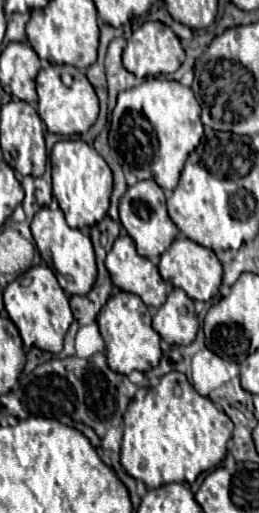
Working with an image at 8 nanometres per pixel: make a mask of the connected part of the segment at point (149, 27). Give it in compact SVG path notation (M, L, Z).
M145 22L123 50L123 66L137 78L171 74L183 60L185 50L179 38L163 22Z

